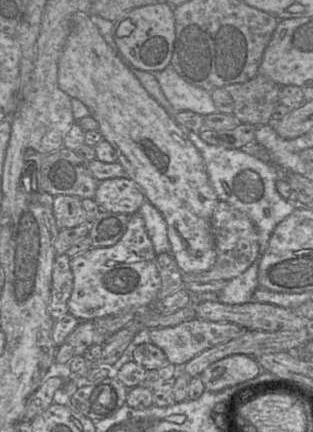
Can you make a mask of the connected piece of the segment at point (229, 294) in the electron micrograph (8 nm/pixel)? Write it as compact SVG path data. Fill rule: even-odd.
M265 246L264 251L263 251L263 253L260 255L260 257L259 257L259 258L256 258L255 261L252 263L252 265L251 265L246 271L244 271L241 275L239 275L239 276L237 276L237 277L235 277L235 278L233 278L233 279L231 279L231 280L213 281L213 282L209 282L209 283L189 282L189 283L184 283L183 288L184 288L188 293L205 293L205 292L214 292L214 293L217 294L217 297L218 297L218 301L219 301L219 302L224 303L224 304L228 304L228 305L237 305L237 304L245 304L245 303L248 303L248 302L252 301L253 294L254 294L255 290L259 287L259 284L258 284L258 267L259 267L260 261L261 261L261 259L262 259L262 256L263 256L264 252L266 251L266 249L267 249L267 247Z

